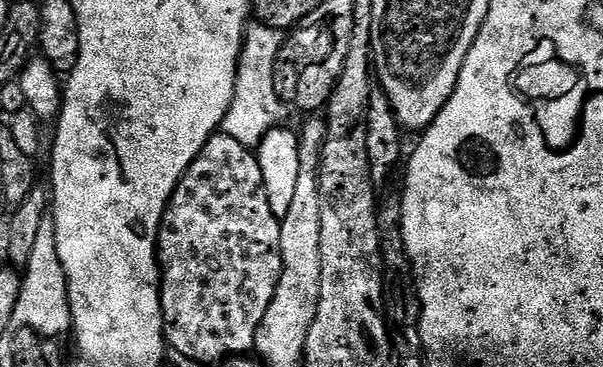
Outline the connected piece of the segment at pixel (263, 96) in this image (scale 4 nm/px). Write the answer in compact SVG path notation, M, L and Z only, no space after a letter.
M253 22L246 27L245 43L241 46L241 61L237 63L237 81L235 82L235 94L229 107L229 113L225 116L223 125L224 135L235 138L244 148L256 150L263 138L272 128L278 127L285 116L285 104L277 93L277 80L273 75L277 72L277 55L283 52L283 32L280 28L272 28L260 22Z

